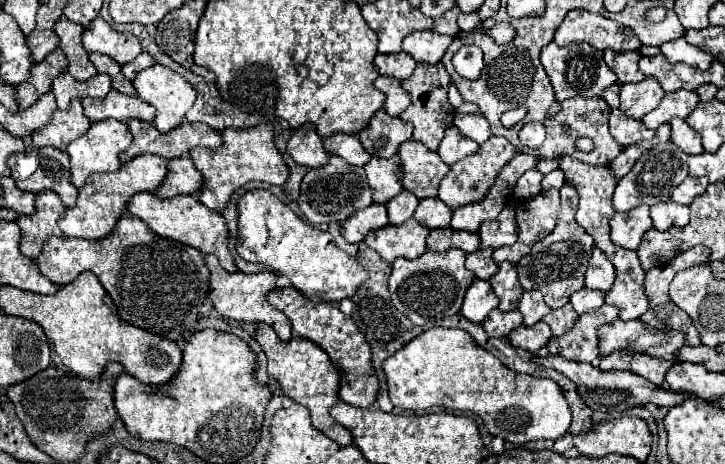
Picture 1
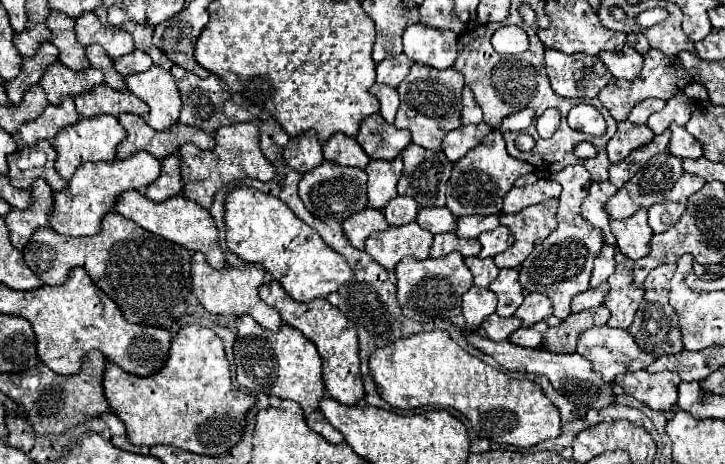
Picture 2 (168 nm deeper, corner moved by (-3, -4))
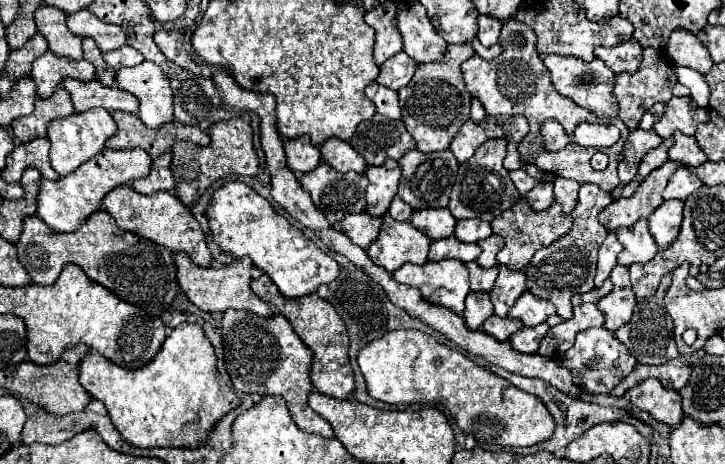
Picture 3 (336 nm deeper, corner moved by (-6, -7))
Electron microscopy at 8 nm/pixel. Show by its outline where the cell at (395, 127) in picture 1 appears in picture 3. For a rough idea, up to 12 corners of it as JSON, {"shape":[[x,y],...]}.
{"shape":[[376,113],[350,145],[368,165],[414,149],[402,121]]}

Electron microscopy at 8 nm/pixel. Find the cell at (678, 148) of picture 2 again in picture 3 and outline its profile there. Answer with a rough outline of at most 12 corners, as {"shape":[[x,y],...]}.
{"shape":[[674,133],[668,157],[684,165],[702,165],[704,151],[696,139]]}

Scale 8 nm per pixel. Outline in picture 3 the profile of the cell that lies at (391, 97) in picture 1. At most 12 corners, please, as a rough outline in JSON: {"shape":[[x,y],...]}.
{"shape":[[370,83],[366,95],[390,119],[402,117],[398,93]]}

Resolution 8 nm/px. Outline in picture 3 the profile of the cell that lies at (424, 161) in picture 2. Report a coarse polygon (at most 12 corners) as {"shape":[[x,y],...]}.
{"shape":[[410,149],[398,195],[414,209],[446,207],[458,161]]}

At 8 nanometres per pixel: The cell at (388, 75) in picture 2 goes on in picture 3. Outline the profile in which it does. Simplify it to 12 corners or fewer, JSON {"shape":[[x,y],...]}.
{"shape":[[400,51],[380,65],[376,81],[398,91],[408,85],[416,61]]}

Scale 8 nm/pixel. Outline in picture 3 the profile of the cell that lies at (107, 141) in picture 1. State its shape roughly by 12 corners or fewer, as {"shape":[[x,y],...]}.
{"shape":[[104,109],[48,125],[60,177],[104,151],[118,131]]}

